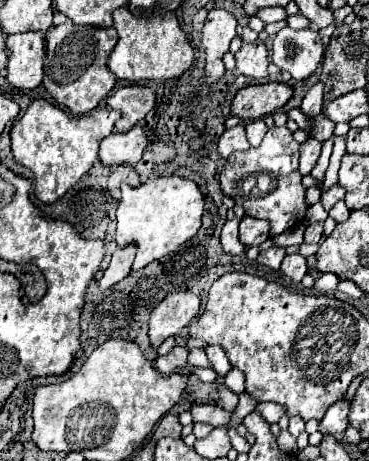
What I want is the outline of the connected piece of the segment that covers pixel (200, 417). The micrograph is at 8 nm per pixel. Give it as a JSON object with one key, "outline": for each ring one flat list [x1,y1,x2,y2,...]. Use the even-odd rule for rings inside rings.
{"outline":[[194,404,190,412,194,416,194,422,206,422,212,426,222,426,230,422,230,412,224,412,216,404]]}

